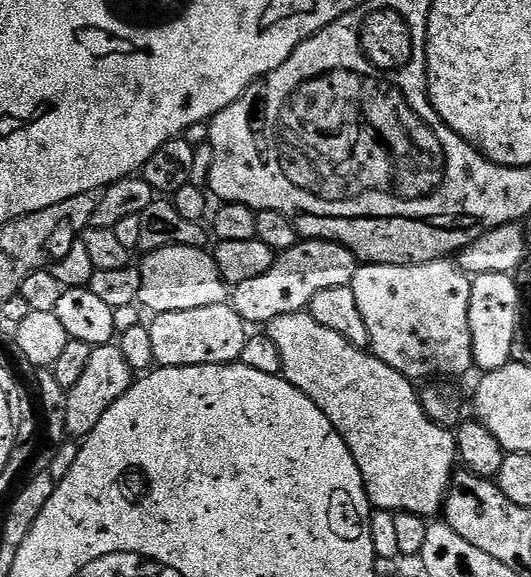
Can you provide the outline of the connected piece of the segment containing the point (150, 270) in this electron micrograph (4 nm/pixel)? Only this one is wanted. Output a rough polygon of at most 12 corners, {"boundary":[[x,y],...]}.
{"boundary":[[172,246],[140,264],[151,313],[228,300],[206,248]]}

